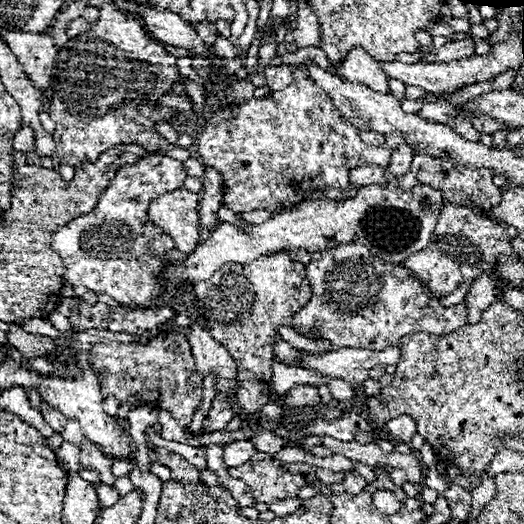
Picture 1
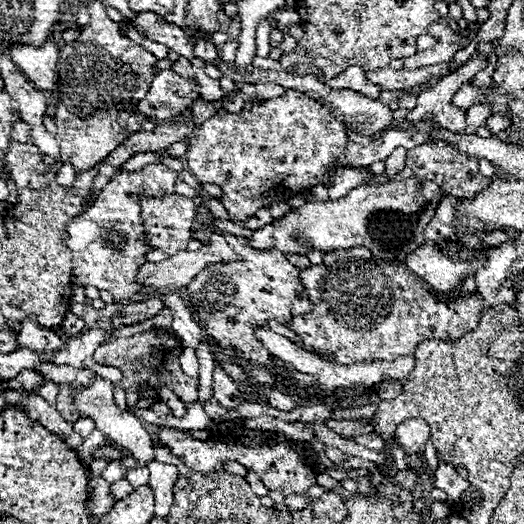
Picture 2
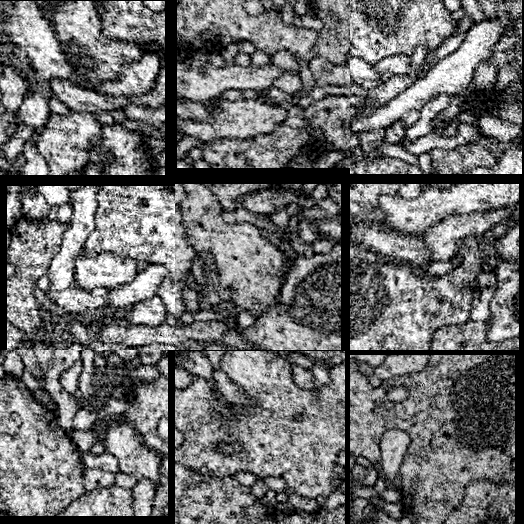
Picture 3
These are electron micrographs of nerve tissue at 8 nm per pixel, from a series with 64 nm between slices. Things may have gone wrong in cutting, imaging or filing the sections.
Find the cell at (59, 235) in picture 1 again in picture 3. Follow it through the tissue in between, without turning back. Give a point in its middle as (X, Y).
(107, 271)

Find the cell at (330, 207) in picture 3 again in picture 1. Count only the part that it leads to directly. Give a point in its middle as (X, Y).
(363, 177)

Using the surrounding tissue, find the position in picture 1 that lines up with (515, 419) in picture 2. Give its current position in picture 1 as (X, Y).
(504, 418)

